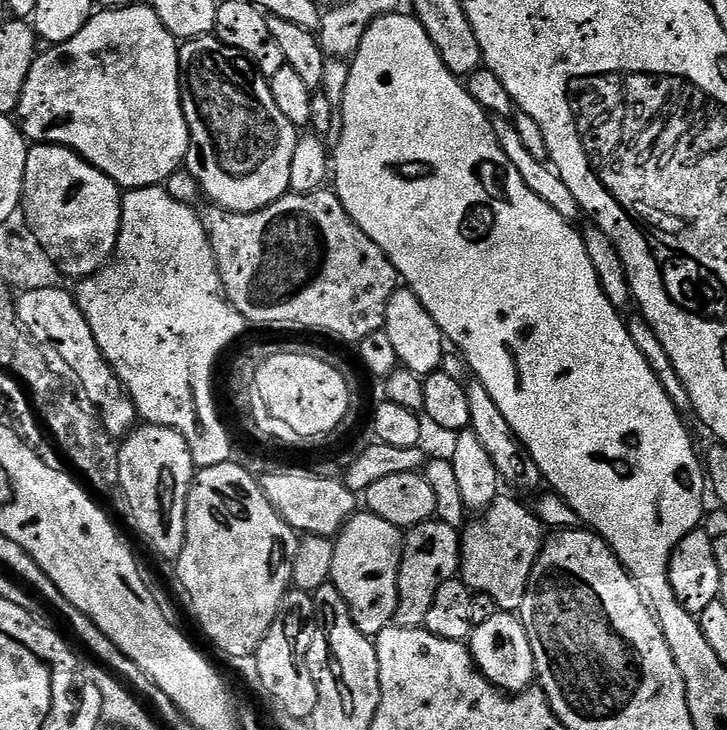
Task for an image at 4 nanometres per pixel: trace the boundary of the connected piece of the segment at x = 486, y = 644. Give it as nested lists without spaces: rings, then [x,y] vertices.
[[[496,611],[494,618],[486,618],[486,622],[473,627],[470,647],[480,672],[501,692],[505,694],[524,692],[537,683],[534,650],[530,650],[530,638],[519,615]]]

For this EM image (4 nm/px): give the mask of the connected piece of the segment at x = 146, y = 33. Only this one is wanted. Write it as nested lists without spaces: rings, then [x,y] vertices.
[[[147,3],[129,8],[113,8],[111,10],[97,11],[70,42],[53,44],[47,50],[41,51],[34,63],[30,74],[26,78],[26,86],[22,88],[20,105],[16,107],[15,115],[18,117],[18,127],[24,134],[25,140],[32,144],[58,144],[61,148],[70,148],[77,152],[83,160],[87,160],[100,172],[106,173],[121,189],[154,188],[163,185],[181,171],[182,165],[188,159],[188,147],[192,139],[188,133],[188,123],[182,110],[180,101],[180,50],[178,41],[162,26],[158,14]]]

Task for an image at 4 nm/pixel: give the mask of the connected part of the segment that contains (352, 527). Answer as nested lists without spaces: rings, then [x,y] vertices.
[[[367,510],[357,511],[340,529],[334,543],[334,566],[331,583],[348,603],[352,621],[369,638],[386,630],[396,619],[398,606],[398,570],[402,551],[401,529],[394,527],[386,518],[378,518]]]

